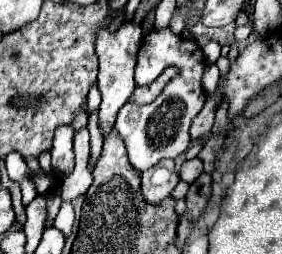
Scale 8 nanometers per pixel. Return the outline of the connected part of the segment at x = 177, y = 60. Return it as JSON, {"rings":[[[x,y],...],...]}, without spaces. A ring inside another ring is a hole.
{"rings":[[[171,28],[151,30],[143,38],[143,44],[139,48],[135,82],[139,86],[151,84],[165,70],[165,66],[177,66],[181,74],[175,80],[171,80],[151,104],[135,104],[135,102],[123,104],[115,122],[115,130],[127,146],[129,162],[139,172],[149,170],[163,158],[177,158],[191,146],[191,138],[189,138],[191,120],[201,112],[207,98],[201,84],[205,72],[205,54],[195,40],[181,38],[173,34]],[[165,60],[169,60],[169,64],[165,64]]]}

